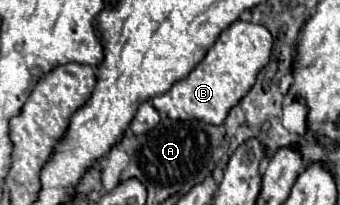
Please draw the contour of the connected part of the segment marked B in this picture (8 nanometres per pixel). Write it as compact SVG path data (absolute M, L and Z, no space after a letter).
M238 19L232 23L216 43L208 49L206 57L190 71L188 77L176 81L170 91L152 99L152 105L166 113L170 119L202 119L212 125L220 125L228 111L250 91L260 69L270 61L272 37L264 25L254 25Z

